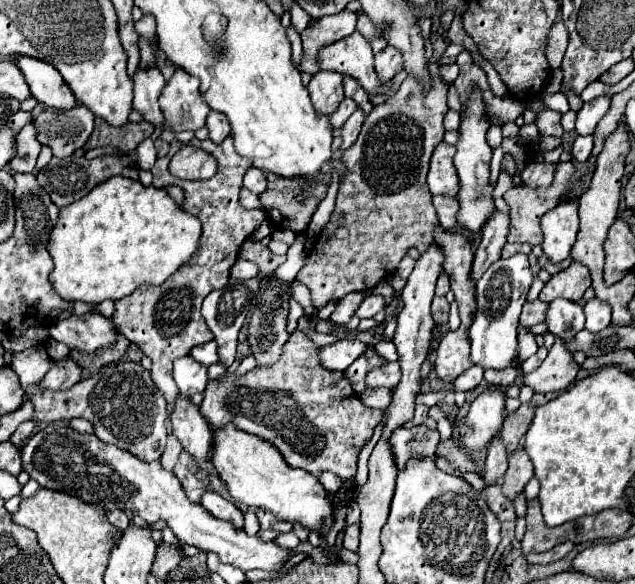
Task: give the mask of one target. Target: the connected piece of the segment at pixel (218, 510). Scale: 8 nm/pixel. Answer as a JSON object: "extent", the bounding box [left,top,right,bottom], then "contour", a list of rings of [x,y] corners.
{"extent":[200,491,244,527],"contour":[[[206,491],[202,495],[202,501],[200,501],[214,517],[218,519],[230,519],[236,527],[244,527],[244,517],[242,517],[242,511],[230,503],[228,499],[224,499],[222,495],[214,493],[214,491]]]}

